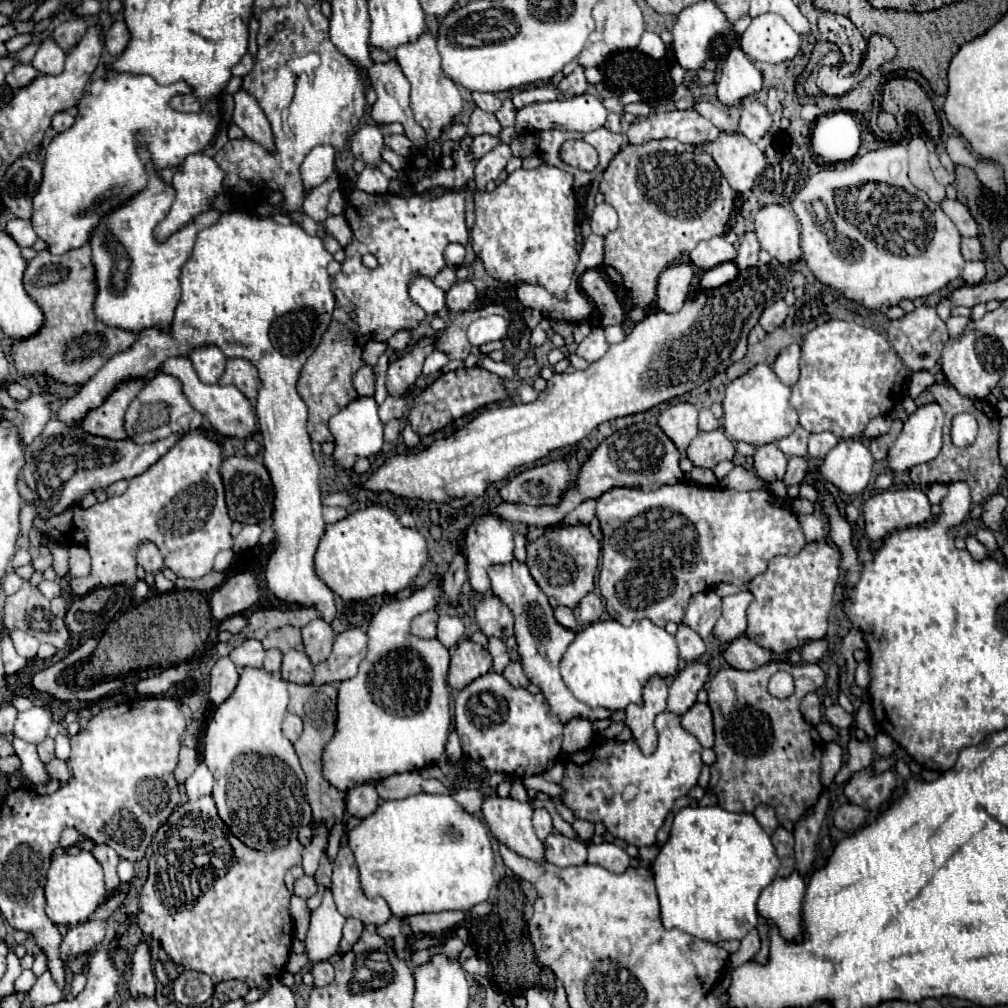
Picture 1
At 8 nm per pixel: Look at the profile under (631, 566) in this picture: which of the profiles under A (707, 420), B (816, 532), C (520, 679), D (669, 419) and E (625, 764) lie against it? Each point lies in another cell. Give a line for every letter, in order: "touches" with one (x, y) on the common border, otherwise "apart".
A: apart
B: touches (801, 529)
C: apart
D: apart
E: apart

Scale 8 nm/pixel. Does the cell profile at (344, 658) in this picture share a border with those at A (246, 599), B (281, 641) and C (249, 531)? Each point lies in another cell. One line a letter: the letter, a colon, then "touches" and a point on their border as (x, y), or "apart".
A: apart
B: apart
C: apart

